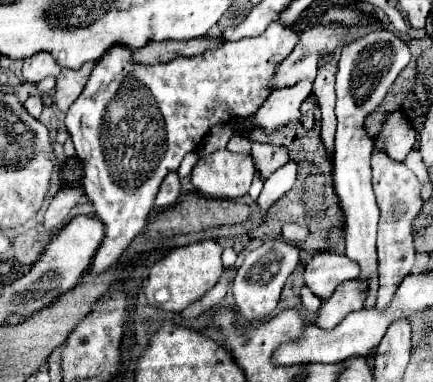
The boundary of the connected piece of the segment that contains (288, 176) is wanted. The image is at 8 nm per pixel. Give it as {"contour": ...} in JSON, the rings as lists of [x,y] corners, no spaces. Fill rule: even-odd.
{"contour":[[[289,160],[285,166],[281,166],[277,172],[273,172],[267,180],[265,180],[265,186],[263,186],[263,192],[261,196],[257,198],[257,204],[261,208],[261,212],[267,212],[269,206],[279,200],[283,194],[287,194],[297,178],[297,162]]]}

